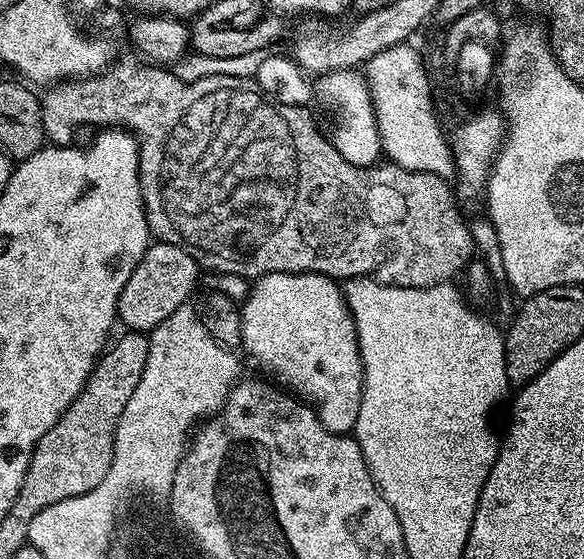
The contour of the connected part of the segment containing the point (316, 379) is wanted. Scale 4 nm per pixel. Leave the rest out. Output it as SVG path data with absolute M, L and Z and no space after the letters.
M267 273L264 277L255 278L252 290L248 293L248 298L242 301L240 318L242 319L242 339L240 340L243 352L248 352L262 368L268 369L267 376L273 382L279 383L285 390L291 391L305 405L311 405L316 414L320 417L320 422L326 426L331 433L351 434L358 423L358 407L362 403L362 387L364 386L364 368L360 358L360 348L356 338L356 324L352 318L352 313L348 310L348 304L344 301L341 286L333 278L321 273Z

